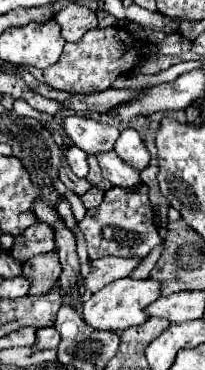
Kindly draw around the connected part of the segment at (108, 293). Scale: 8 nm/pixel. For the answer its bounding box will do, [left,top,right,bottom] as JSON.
[82,277,160,333]

